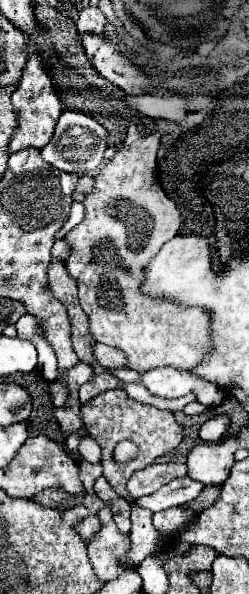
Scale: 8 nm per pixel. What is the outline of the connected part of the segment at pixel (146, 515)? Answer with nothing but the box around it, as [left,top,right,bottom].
[128,509,160,565]

